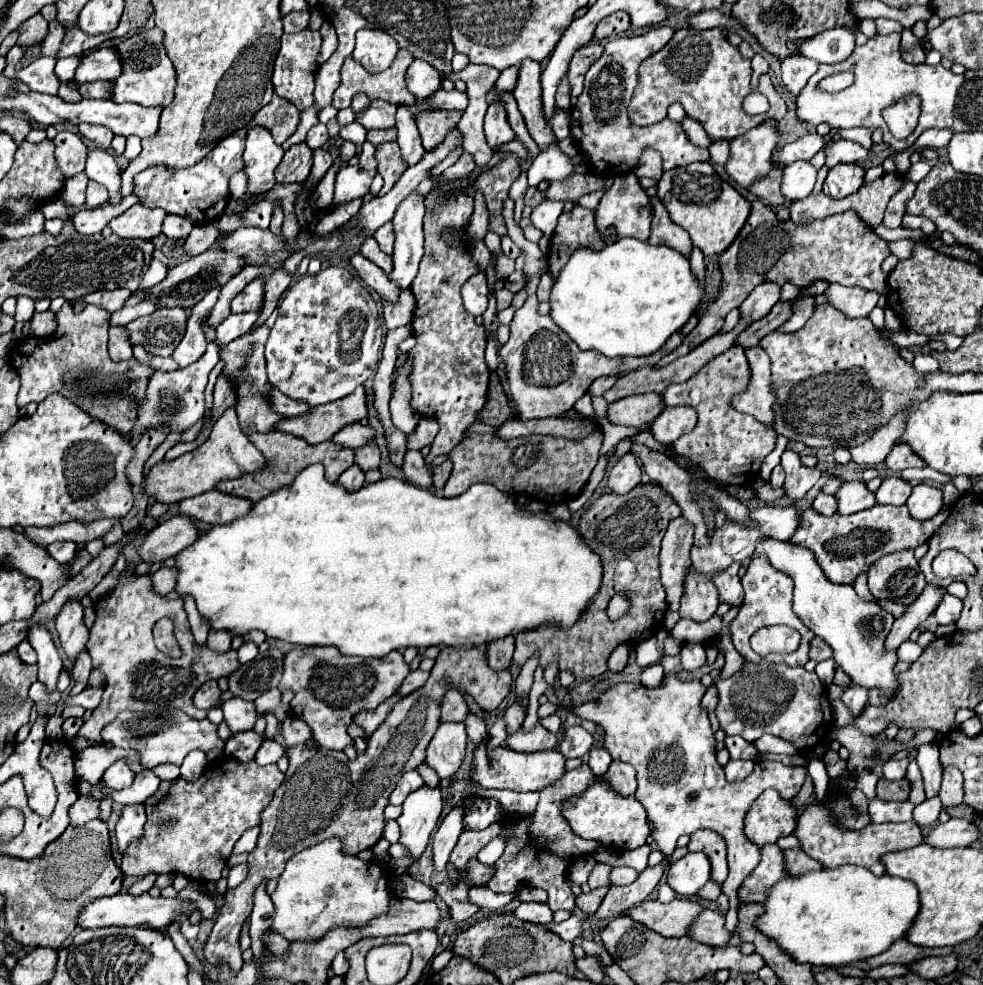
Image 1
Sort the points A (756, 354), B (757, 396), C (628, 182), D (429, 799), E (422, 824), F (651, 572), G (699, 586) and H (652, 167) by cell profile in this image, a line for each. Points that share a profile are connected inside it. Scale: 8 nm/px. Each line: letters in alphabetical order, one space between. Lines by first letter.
A B
C
D E
F
G
H

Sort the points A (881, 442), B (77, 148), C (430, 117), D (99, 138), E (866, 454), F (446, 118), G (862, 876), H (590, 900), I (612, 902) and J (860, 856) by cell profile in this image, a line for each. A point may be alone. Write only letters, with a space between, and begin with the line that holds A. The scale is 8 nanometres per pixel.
A E
B
C F
D
G
H
I
J

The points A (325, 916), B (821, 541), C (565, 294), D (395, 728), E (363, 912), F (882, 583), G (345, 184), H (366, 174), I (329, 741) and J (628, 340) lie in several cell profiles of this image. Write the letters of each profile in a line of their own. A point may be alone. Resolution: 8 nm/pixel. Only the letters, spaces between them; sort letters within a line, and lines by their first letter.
A E
B
C J
D
F
G H
I

